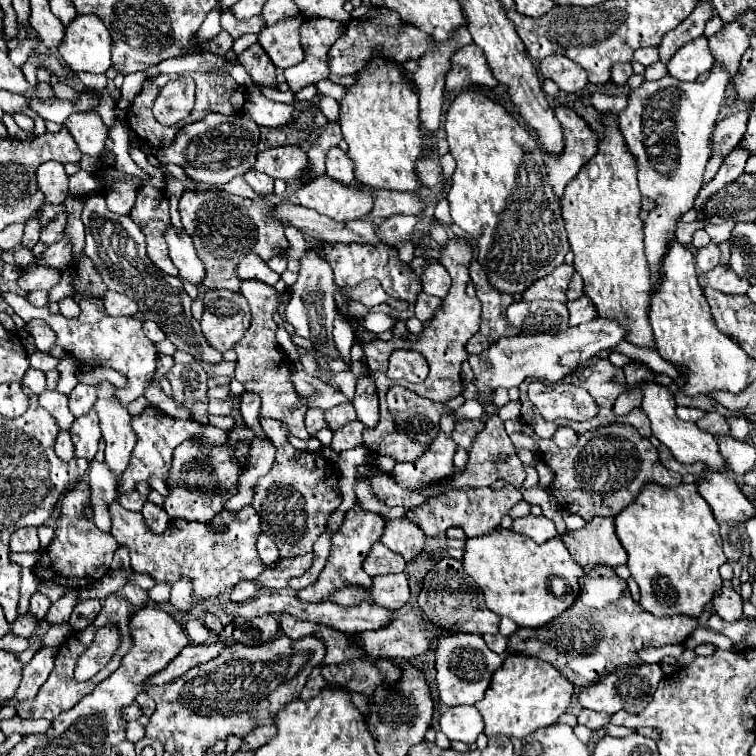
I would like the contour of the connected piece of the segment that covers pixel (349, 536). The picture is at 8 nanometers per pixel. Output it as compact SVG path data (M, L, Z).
M352 507L346 513L346 519L344 519L342 527L332 537L332 551L330 551L328 563L322 569L318 581L308 585L306 589L298 591L296 599L302 601L302 603L322 603L322 601L326 601L326 597L330 593L334 593L334 591L338 591L338 589L342 589L346 585L360 585L360 587L364 585L364 587L372 589L372 579L364 573L362 563L364 563L370 547L382 537L382 531L384 531L384 521L376 513L364 511L360 507Z

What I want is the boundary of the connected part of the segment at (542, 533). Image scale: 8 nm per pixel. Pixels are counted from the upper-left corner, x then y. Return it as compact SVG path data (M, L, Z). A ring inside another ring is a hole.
M526 515L526 517L520 517L520 519L514 519L510 531L518 533L518 535L524 535L528 539L532 539L534 543L544 543L552 537L556 537L556 527L554 527L554 521L540 515L540 517L534 517L534 515Z

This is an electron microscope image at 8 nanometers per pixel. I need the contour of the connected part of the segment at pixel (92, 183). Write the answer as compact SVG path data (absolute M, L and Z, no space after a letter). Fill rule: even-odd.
M78 171L74 175L68 177L68 187L72 195L88 195L92 191L98 191L98 179L92 173L86 171Z

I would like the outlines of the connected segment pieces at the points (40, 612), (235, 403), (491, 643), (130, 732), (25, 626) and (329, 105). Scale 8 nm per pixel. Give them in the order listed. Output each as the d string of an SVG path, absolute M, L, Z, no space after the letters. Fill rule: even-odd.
M34 593L32 595L32 599L30 599L30 613L34 613L38 619L44 619L44 615L48 613L48 609L50 609L50 599L46 597L46 595L42 595L42 593Z
M228 397L228 399L224 399L224 401L220 401L220 399L210 399L208 411L210 411L212 415L230 415L232 411L240 409L240 403L242 403L240 397Z
M486 635L484 637L484 641L486 641L486 645L492 649L492 651L496 651L498 655L502 655L504 651L506 651L506 639L508 637L504 637L504 635Z
M129 721L126 725L126 738L135 743L145 736L145 727L138 721Z
M26 613L26 615L18 617L18 619L10 625L10 629L12 629L12 633L18 635L18 637L30 637L30 635L34 633L36 625L38 625L38 619L36 619L34 615Z
M322 95L322 99L320 99L320 109L322 109L322 113L326 115L328 123L338 123L338 101L336 101L336 99Z

